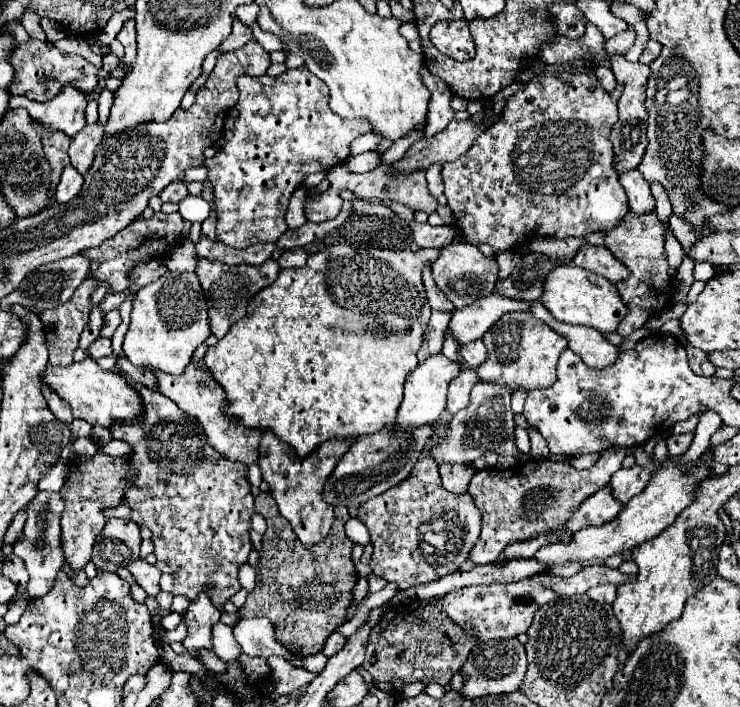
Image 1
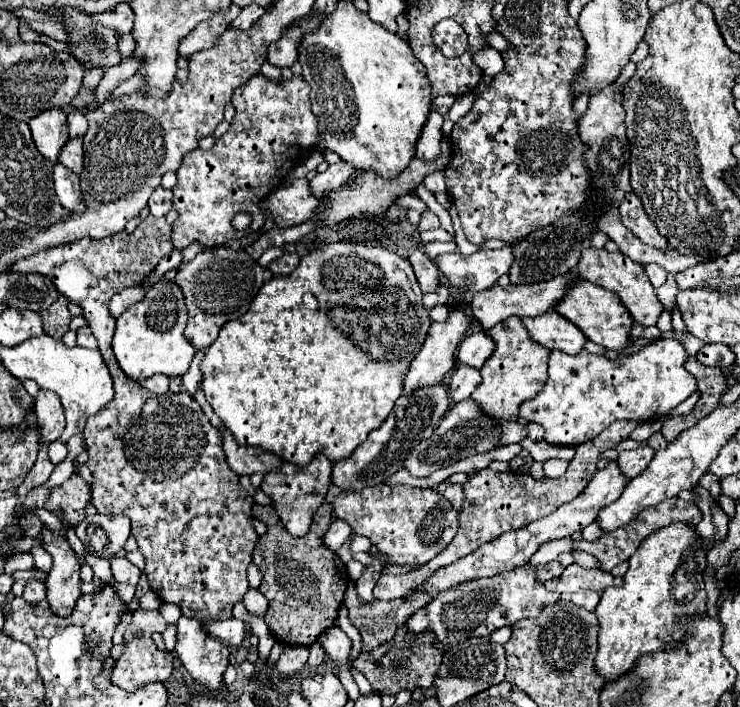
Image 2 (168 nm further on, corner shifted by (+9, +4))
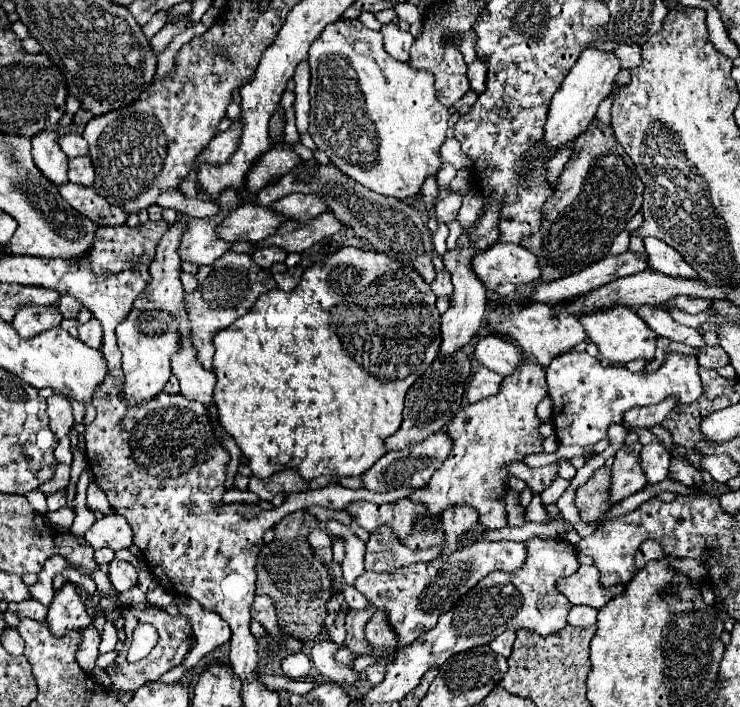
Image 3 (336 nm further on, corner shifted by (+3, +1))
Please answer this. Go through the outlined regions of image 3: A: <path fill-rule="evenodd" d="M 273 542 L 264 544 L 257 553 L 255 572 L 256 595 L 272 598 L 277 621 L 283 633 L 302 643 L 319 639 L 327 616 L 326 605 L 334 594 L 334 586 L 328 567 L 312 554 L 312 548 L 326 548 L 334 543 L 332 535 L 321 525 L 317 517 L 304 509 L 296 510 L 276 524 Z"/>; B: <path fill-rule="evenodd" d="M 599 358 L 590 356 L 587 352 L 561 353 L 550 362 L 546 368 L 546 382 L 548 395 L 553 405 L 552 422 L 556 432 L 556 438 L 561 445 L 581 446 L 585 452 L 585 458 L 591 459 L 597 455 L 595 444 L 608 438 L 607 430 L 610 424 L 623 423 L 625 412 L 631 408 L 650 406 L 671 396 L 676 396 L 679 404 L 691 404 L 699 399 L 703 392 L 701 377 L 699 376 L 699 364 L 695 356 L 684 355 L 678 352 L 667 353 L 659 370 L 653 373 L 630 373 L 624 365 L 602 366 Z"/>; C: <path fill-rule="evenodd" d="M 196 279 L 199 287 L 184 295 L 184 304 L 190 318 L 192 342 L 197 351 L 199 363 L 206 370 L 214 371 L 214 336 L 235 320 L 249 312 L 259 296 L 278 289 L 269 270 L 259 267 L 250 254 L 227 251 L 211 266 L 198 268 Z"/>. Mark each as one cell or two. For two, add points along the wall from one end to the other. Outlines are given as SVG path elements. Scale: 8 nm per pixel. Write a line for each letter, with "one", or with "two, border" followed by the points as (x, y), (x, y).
A: two, border (321, 526), (316, 527), (307, 535), (307, 541), (311, 548)
B: one
C: one

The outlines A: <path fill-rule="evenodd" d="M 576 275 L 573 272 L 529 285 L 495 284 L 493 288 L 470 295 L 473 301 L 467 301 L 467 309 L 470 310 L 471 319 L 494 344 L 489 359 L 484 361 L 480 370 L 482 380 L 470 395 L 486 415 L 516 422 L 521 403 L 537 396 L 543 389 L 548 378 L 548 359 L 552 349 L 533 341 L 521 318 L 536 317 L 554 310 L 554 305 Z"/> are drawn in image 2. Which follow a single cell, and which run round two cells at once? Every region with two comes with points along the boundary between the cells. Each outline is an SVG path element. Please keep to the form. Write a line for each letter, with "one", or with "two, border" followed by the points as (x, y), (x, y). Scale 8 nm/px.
A: two, border (520, 318), (516, 315), (510, 315), (484, 331)

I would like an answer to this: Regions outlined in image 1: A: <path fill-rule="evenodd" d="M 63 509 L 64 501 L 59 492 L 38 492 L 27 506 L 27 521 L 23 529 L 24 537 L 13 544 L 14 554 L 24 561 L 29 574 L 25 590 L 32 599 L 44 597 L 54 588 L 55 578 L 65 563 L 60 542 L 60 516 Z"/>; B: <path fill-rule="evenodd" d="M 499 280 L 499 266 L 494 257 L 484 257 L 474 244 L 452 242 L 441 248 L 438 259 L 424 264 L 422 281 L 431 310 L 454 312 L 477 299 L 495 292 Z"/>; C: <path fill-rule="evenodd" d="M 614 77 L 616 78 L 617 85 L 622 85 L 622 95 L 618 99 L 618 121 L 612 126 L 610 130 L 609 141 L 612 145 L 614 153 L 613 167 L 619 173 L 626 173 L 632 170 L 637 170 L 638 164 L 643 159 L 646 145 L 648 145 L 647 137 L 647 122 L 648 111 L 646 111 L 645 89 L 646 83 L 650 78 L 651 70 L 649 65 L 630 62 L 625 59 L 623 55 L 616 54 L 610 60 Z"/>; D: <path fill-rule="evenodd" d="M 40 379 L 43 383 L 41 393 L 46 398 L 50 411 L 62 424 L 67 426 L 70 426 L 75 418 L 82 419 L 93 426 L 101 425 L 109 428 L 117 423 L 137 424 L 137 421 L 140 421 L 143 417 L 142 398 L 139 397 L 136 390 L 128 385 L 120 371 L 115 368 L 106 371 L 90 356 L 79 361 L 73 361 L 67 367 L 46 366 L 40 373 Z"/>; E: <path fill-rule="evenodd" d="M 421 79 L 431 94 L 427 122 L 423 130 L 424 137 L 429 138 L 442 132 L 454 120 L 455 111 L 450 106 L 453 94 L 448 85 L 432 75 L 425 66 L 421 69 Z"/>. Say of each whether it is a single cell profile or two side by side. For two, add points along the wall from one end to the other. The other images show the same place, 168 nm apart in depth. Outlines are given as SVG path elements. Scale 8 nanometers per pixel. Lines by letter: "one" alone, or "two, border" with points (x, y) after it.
A: one
B: two, border (431, 262), (430, 276), (434, 284), (455, 308)
C: one
D: two, border (43, 384), (47, 384), (70, 407), (70, 411), (75, 417)
E: one

